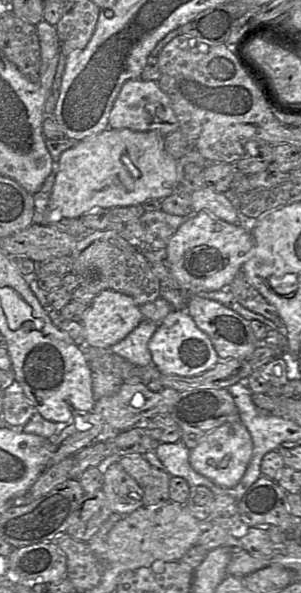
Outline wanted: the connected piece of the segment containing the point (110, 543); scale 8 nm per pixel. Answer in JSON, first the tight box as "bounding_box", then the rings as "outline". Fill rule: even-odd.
{"bounding_box":[106,501,201,574],"outline":[[[166,501],[153,506],[142,506],[124,515],[107,536],[106,562],[118,574],[141,567],[150,567],[156,560],[179,561],[197,544],[201,535],[199,521],[184,505]]]}

